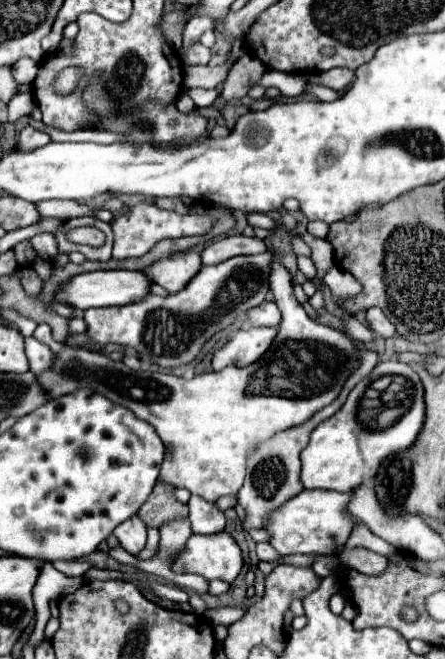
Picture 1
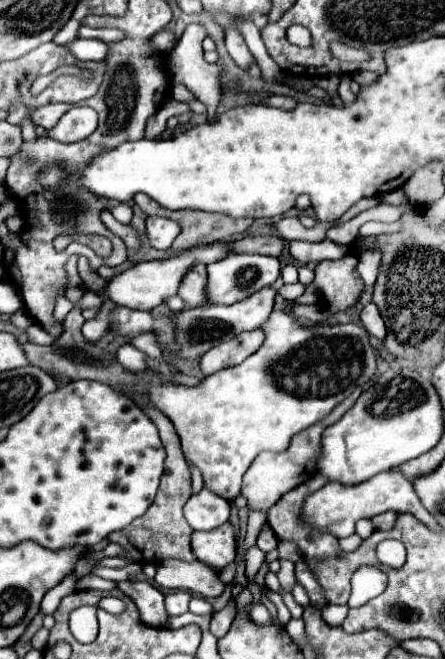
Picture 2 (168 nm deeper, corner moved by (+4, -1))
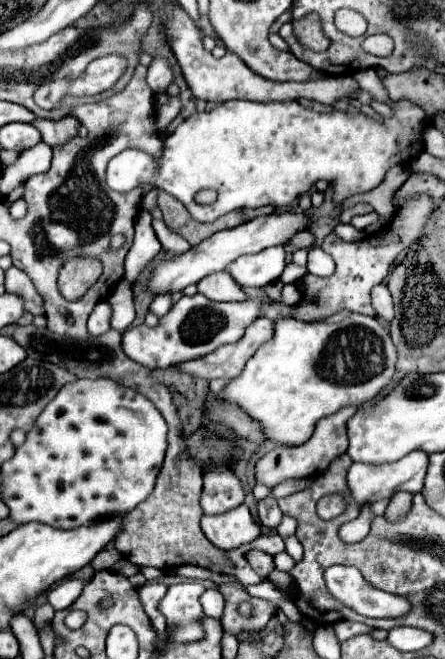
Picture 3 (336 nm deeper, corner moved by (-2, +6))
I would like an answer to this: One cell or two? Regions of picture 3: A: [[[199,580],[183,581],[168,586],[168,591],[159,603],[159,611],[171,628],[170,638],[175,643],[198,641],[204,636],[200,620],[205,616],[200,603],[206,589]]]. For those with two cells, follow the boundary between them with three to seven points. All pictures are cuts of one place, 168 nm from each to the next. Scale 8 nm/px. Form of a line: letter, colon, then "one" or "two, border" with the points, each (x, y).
A: one

